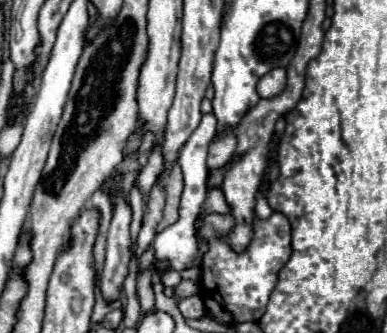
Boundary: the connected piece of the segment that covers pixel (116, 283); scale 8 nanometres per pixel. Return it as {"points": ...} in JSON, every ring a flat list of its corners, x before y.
{"points":[[112,193,114,213,112,223,108,229,108,243,106,243,106,263,102,271,102,293,106,299,118,299,122,281,128,273,128,261,130,261,130,219,132,209,126,203,124,197]]}

